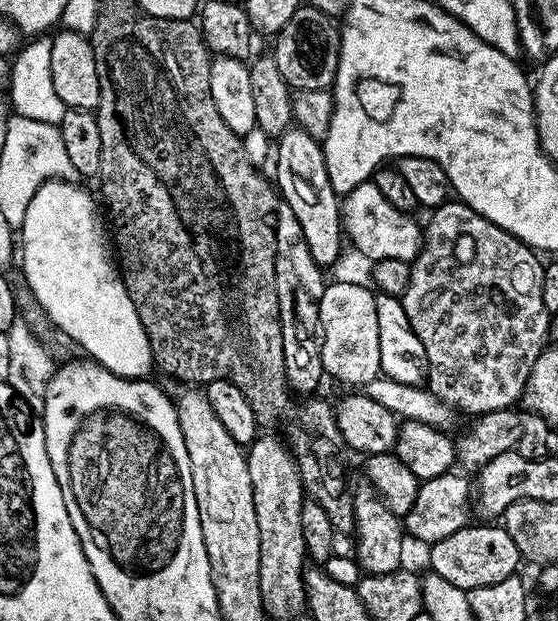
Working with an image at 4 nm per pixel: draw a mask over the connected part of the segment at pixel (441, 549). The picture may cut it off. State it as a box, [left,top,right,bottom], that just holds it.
[429,526,521,592]

